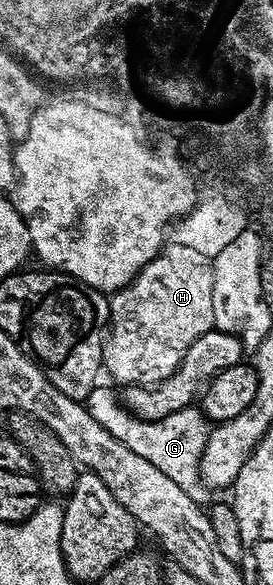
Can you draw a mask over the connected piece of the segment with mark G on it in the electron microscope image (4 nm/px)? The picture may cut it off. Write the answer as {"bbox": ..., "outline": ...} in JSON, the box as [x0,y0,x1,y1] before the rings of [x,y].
{"bbox":[85,385,211,504],"outline":[[[104,385],[93,388],[91,395],[88,396],[85,406],[96,421],[115,437],[123,445],[129,447],[134,453],[138,454],[166,476],[173,479],[174,483],[199,504],[206,504],[211,496],[210,490],[201,480],[201,459],[205,450],[206,443],[209,441],[211,430],[208,418],[204,412],[197,407],[187,406],[163,419],[157,421],[145,421],[129,411],[128,408],[121,406],[116,395]]]}

